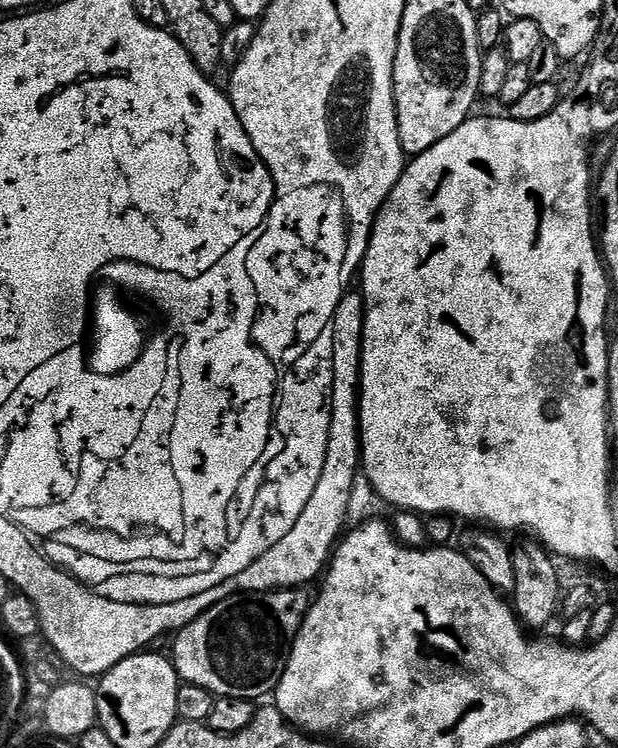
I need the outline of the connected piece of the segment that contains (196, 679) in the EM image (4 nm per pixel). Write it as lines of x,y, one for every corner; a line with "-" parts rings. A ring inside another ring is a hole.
300,590
278,592
253,592
239,598
223,600
210,606
194,622
175,633
170,659
185,685
193,684
213,697
246,698
257,702
263,696
271,697
280,685
282,674
288,665
298,630
308,613
309,601
304,600

